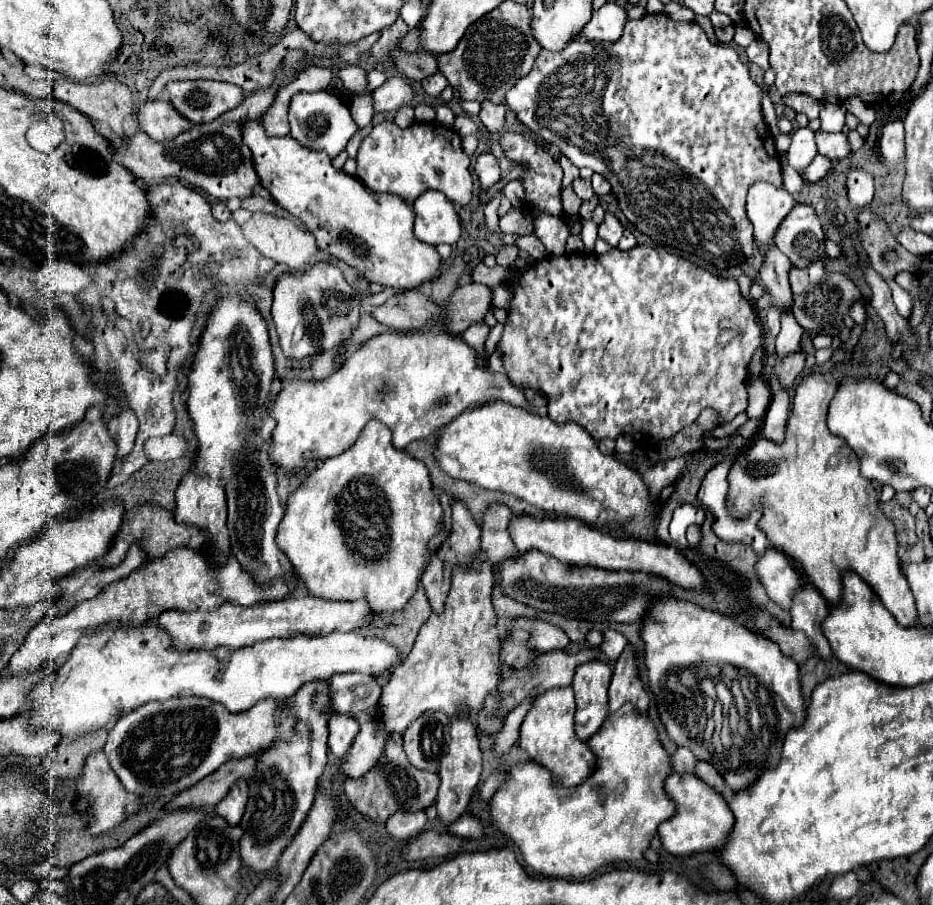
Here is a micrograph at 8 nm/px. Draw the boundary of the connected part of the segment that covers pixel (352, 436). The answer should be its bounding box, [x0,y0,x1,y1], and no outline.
[271,329,547,475]

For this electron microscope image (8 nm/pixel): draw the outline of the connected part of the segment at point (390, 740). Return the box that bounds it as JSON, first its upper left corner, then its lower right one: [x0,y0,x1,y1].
[345,735,439,823]

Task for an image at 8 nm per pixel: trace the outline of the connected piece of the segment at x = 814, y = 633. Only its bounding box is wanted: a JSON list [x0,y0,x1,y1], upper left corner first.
[789,581,831,659]

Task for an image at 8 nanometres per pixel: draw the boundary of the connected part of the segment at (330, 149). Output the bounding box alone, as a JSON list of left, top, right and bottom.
[289,89,357,159]

